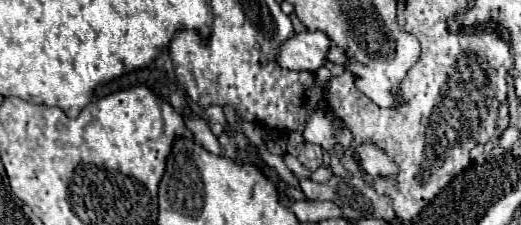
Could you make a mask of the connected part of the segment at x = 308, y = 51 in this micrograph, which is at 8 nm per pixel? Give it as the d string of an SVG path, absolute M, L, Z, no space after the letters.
M303 32L295 34L287 42L281 44L279 52L279 66L289 70L307 70L317 72L325 60L327 52L331 48L331 40L325 32Z

